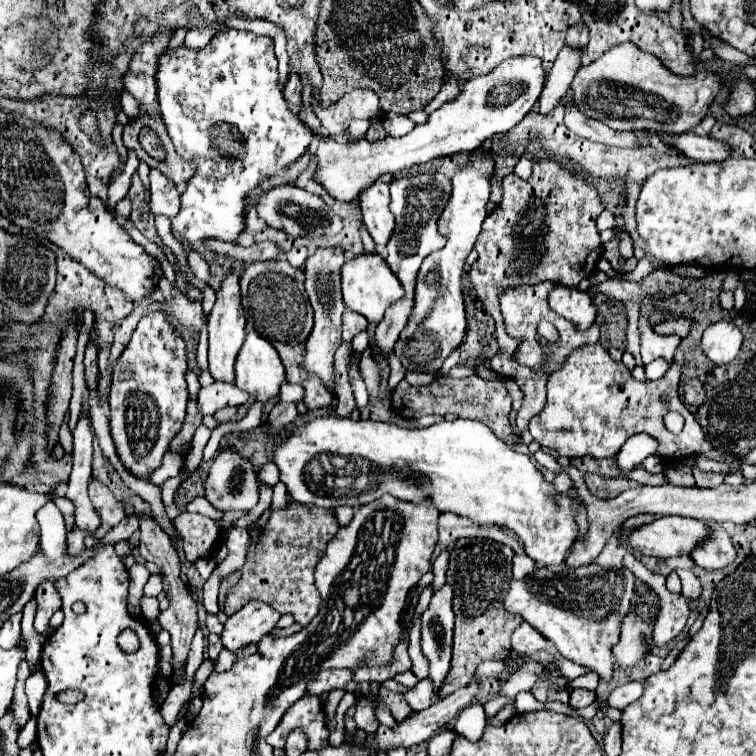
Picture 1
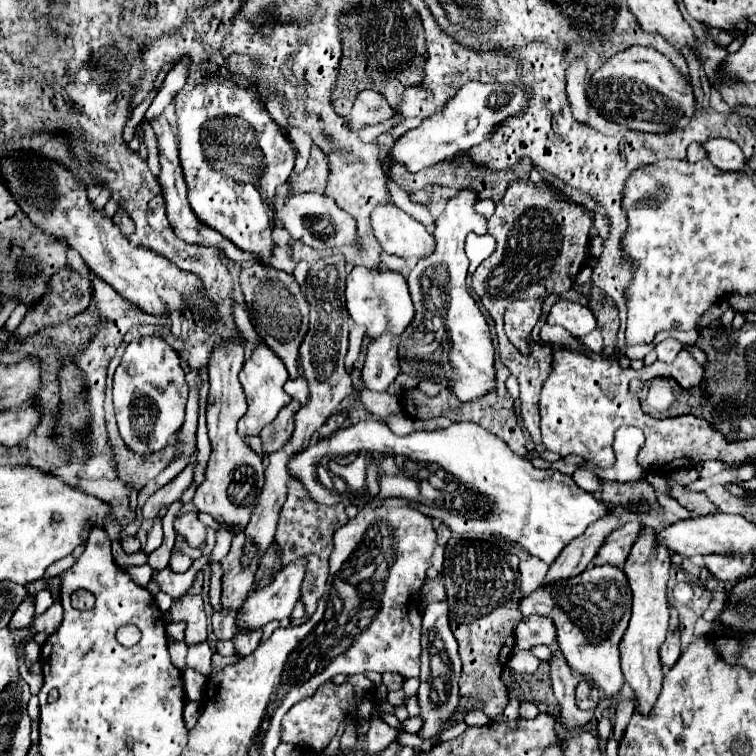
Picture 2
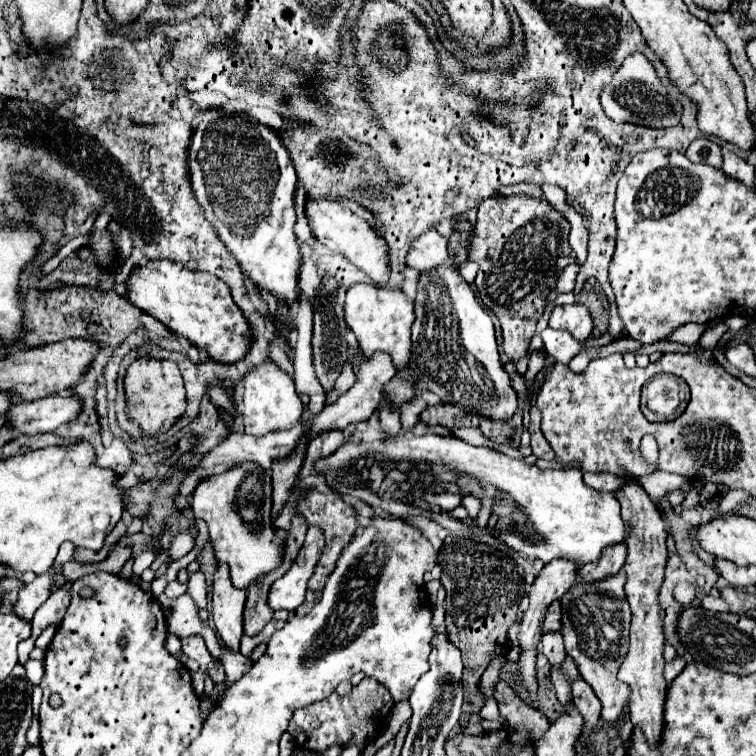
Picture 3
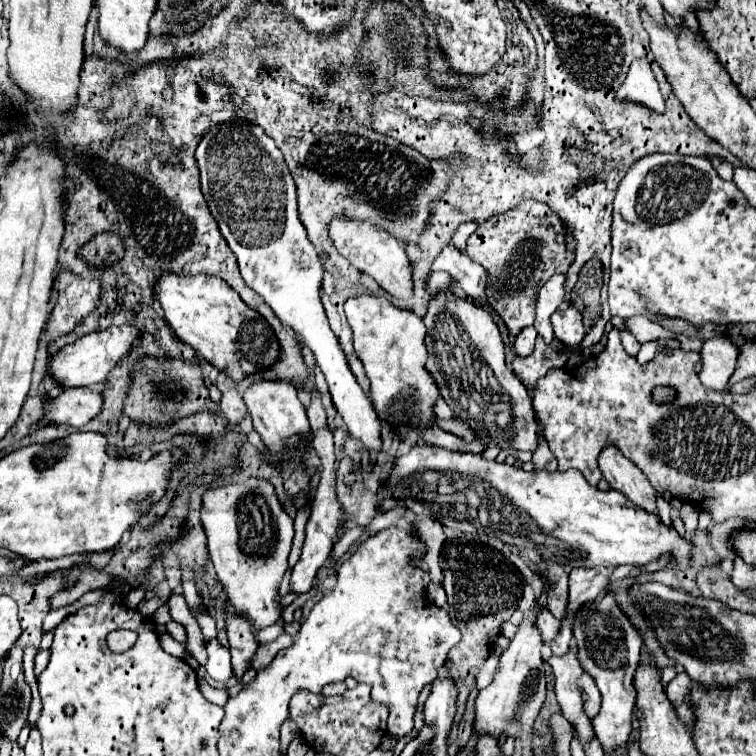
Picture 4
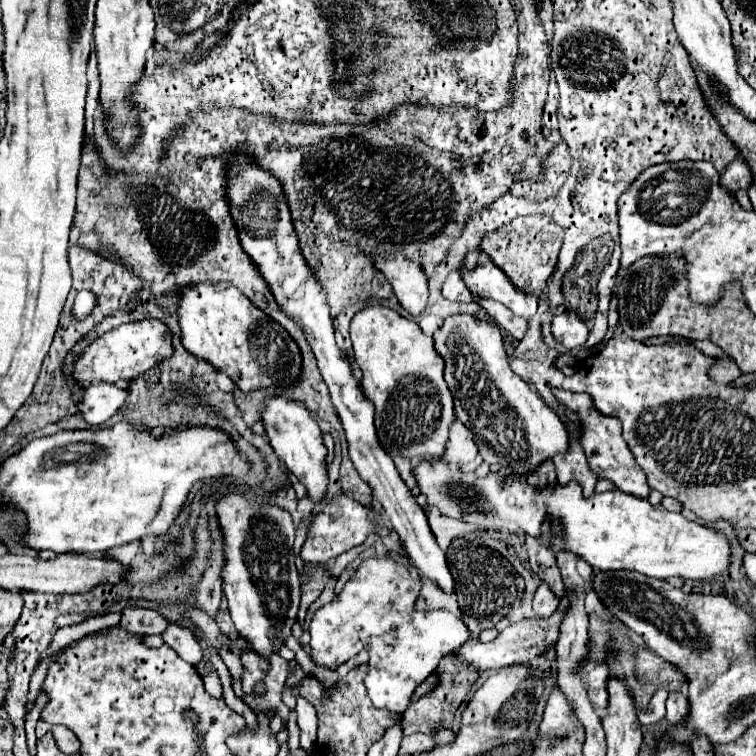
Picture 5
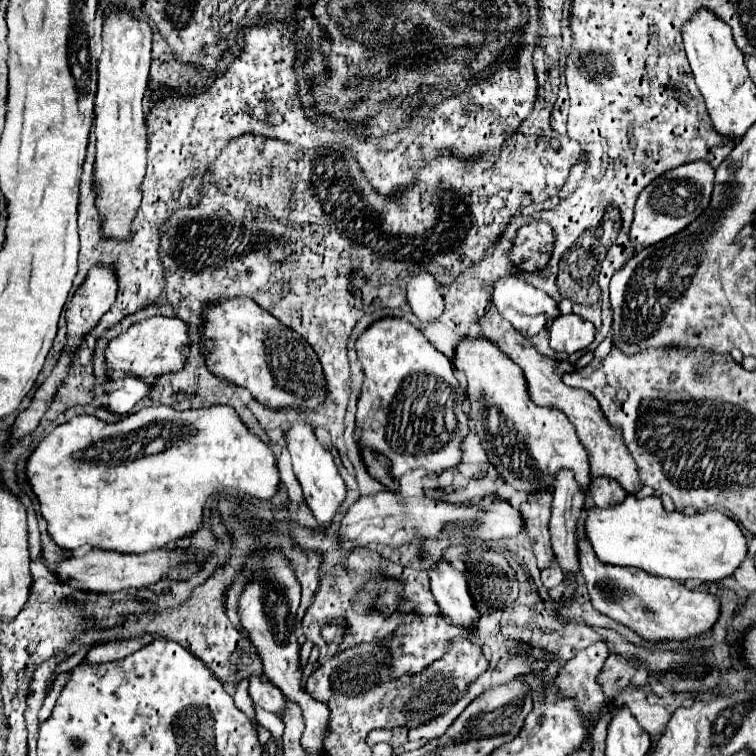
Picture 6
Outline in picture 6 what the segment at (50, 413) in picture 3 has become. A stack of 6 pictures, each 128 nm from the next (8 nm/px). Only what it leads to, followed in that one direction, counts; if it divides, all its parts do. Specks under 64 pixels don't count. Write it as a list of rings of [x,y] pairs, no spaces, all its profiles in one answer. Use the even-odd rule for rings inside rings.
[[[116,372],[116,374],[112,374],[112,384],[106,390],[108,402],[104,406],[116,414],[126,414],[138,402],[148,398],[152,388],[154,386],[150,382],[144,382],[138,376],[132,376],[126,372]]]

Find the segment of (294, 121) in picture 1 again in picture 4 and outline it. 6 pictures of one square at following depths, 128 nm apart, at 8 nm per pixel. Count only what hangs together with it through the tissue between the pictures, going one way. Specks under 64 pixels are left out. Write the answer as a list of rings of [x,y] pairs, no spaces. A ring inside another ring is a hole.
[[[234,120],[208,130],[198,144],[196,158],[200,160],[202,192],[210,212],[220,224],[222,236],[238,258],[242,278],[262,296],[282,324],[292,328],[294,334],[302,338],[304,346],[310,348],[350,438],[362,442],[362,450],[380,454],[380,420],[356,382],[346,352],[324,314],[320,298],[324,268],[300,224],[296,186],[276,142],[260,126],[246,120]]]

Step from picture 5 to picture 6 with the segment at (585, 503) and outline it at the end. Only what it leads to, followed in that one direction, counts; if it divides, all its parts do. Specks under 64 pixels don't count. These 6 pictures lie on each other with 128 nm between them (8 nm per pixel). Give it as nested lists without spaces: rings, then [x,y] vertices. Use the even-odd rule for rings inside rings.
[[[628,494],[628,498],[614,508],[584,506],[584,512],[586,512],[584,532],[586,532],[588,540],[592,542],[596,556],[604,564],[636,566],[650,574],[658,574],[658,576],[666,576],[666,578],[674,578],[674,580],[682,580],[682,582],[688,578],[696,578],[700,582],[716,582],[716,580],[724,580],[724,578],[732,576],[734,570],[740,568],[740,564],[744,562],[744,558],[748,554],[748,544],[746,544],[746,538],[744,538],[742,530],[738,528],[738,524],[730,516],[716,512],[716,510],[704,512],[704,514],[694,514],[694,516],[686,516],[682,512],[670,514],[662,508],[660,498],[656,498],[656,496],[636,500],[632,494]]]

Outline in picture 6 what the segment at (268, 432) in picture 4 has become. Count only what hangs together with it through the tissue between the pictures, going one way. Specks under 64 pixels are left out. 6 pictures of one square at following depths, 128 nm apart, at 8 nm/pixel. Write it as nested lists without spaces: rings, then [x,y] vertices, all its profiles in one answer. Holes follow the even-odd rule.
[[[308,424],[290,426],[286,430],[286,440],[288,440],[292,464],[294,464],[294,474],[304,490],[304,500],[306,500],[308,508],[312,510],[318,526],[328,528],[346,498],[346,484],[334,464],[334,458],[320,446],[320,442],[316,440],[316,436]]]

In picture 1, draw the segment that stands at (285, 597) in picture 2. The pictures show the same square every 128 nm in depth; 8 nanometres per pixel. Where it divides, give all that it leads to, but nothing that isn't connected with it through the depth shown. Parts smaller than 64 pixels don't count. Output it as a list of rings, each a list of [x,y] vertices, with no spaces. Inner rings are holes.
[[[254,600],[242,606],[236,614],[228,618],[222,632],[222,644],[228,650],[240,650],[246,644],[260,642],[260,638],[272,632],[280,620],[280,612],[276,612],[270,604]]]

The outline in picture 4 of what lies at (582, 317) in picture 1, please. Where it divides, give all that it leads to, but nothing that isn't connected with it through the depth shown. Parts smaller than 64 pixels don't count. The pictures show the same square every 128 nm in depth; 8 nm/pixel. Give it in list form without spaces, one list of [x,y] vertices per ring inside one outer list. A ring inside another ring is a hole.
[[[570,304],[560,306],[552,314],[552,328],[554,328],[554,338],[560,340],[566,348],[578,348],[580,342],[586,336],[586,330],[584,330],[584,324],[582,324],[582,316]]]

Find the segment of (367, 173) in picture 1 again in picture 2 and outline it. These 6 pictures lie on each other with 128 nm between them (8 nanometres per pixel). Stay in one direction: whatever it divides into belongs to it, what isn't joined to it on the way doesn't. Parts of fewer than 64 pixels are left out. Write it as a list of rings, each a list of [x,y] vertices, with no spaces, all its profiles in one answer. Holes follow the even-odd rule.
[[[466,82],[458,94],[446,104],[440,116],[432,116],[432,120],[424,120],[418,128],[406,132],[396,148],[394,160],[402,162],[410,172],[424,170],[440,160],[452,158],[454,154],[468,150],[480,142],[484,142],[498,122],[508,116],[518,114],[526,106],[526,98],[522,88],[512,84],[482,84],[482,82]]]

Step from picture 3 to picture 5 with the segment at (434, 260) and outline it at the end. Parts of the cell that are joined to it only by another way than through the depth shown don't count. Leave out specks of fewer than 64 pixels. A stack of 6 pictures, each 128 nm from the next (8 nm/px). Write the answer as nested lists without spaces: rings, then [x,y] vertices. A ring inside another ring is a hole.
[[[478,262],[474,272],[464,274],[464,282],[472,292],[480,294],[482,298],[502,302],[516,316],[526,320],[532,318],[538,310],[538,296],[526,294],[514,286],[512,280],[494,262]]]

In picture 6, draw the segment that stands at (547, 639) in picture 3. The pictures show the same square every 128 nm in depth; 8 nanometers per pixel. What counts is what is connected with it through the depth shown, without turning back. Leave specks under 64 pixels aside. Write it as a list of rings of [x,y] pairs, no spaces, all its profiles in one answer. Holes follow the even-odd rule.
[[[552,556],[550,566],[542,570],[542,582],[544,582],[546,588],[554,588],[554,586],[558,586],[562,580],[564,580],[564,572],[562,572],[556,556]]]

